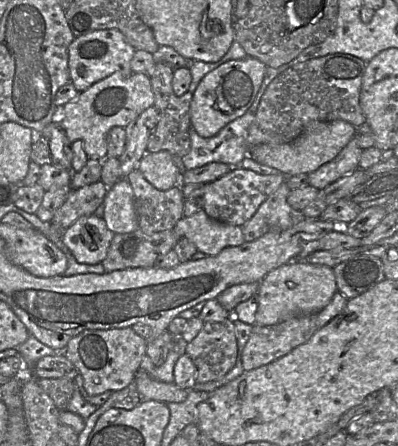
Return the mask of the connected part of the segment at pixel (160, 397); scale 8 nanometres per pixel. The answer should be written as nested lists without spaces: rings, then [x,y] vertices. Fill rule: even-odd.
[[[140,368],[135,374],[134,381],[141,401],[154,400],[164,403],[181,403],[188,396],[188,390],[179,388],[174,383],[155,380]]]

